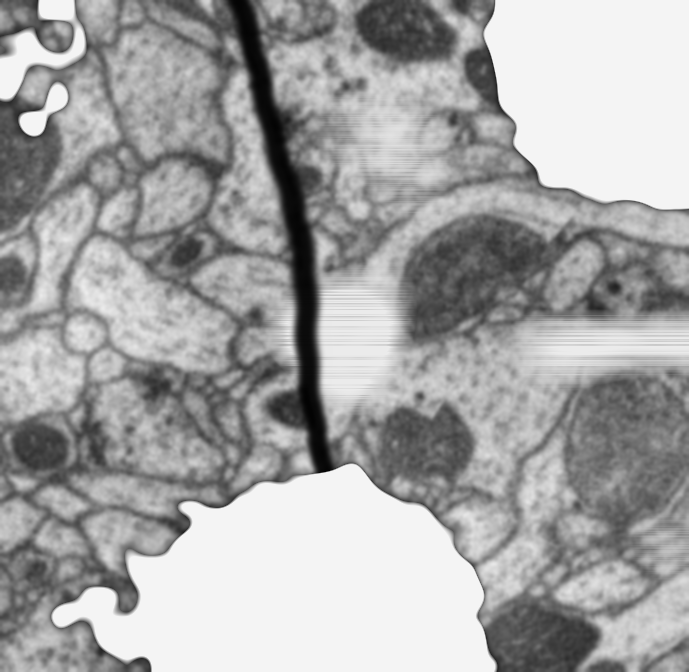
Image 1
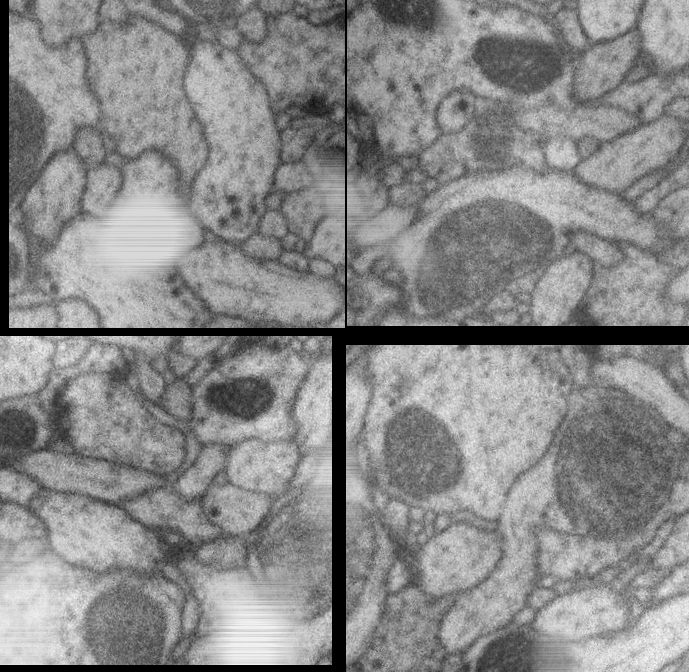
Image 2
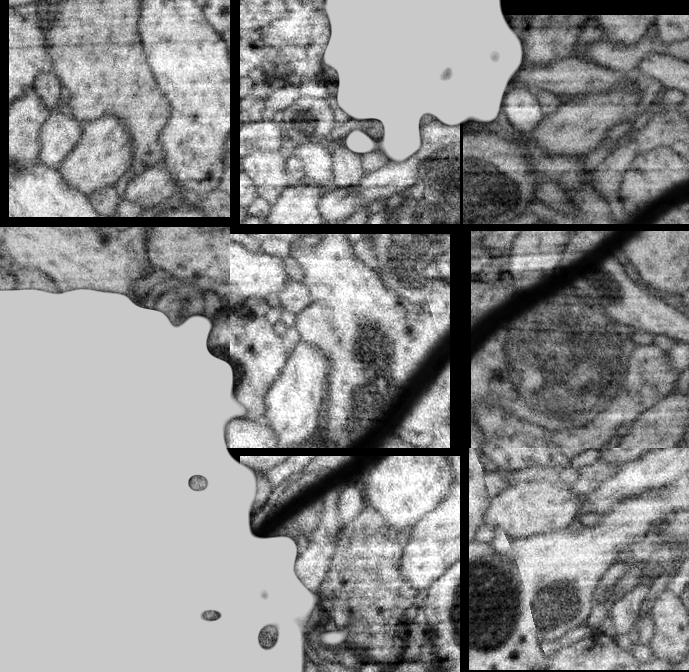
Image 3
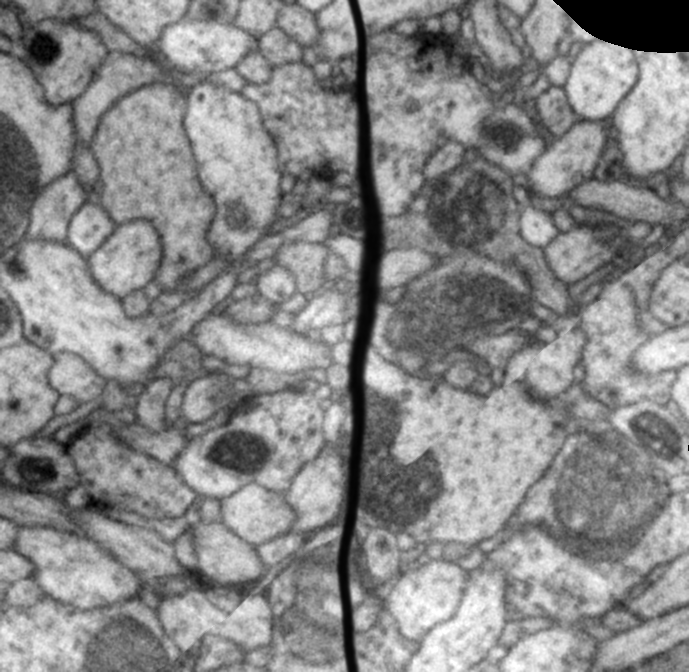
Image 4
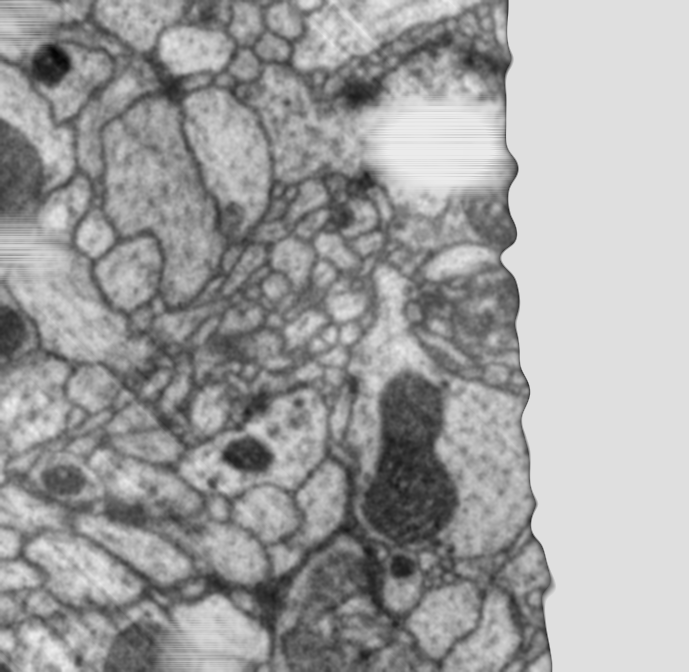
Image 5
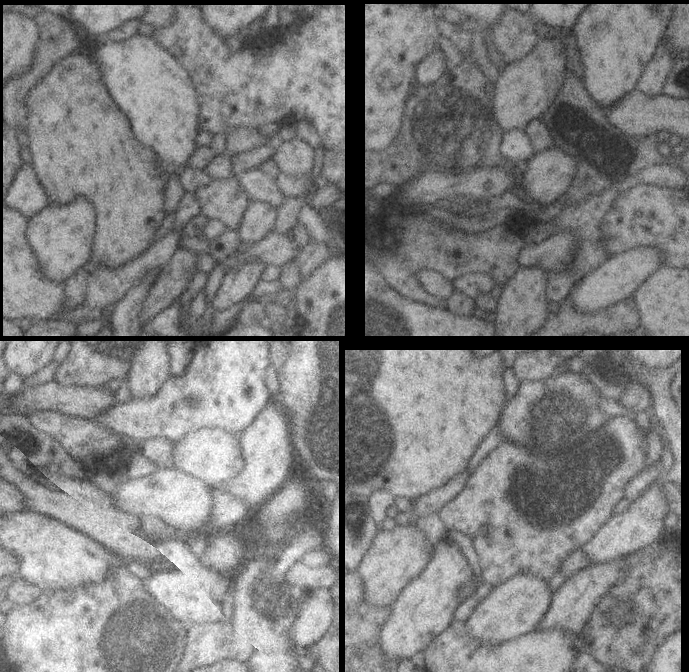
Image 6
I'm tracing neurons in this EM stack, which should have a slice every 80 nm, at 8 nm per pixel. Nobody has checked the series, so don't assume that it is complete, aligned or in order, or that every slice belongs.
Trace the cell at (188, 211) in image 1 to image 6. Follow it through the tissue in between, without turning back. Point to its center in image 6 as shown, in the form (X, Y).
(62, 236)

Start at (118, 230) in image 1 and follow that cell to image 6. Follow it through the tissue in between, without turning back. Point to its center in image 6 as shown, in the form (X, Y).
(27, 195)

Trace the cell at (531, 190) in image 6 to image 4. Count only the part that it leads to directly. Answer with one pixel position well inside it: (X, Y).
(574, 256)

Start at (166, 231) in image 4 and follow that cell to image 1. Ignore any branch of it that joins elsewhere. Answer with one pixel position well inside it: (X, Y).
(165, 87)

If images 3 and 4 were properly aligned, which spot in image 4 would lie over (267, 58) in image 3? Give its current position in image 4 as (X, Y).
(316, 154)

